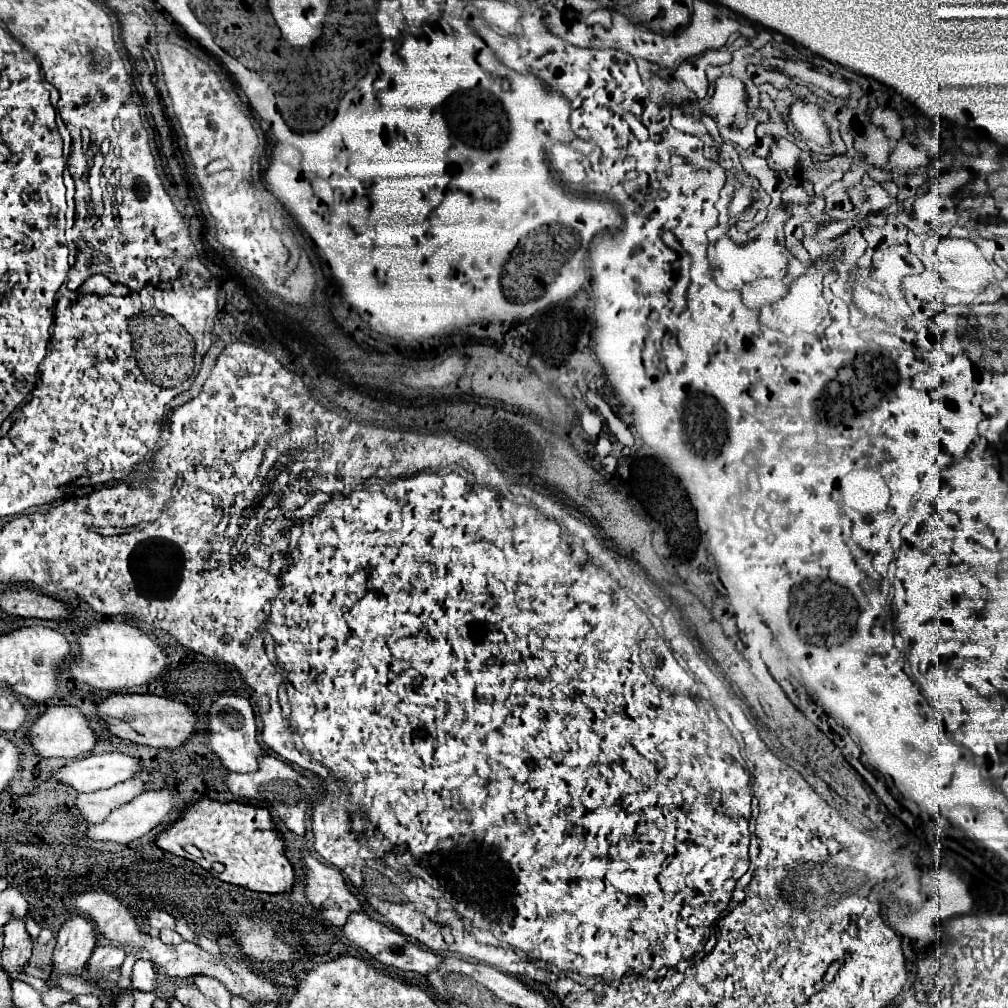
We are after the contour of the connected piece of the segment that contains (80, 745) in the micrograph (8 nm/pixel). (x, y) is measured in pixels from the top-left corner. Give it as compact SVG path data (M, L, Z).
M50 706L44 714L40 714L28 728L26 740L34 748L34 752L42 758L80 758L90 752L96 744L96 736L88 726L88 720L74 706Z

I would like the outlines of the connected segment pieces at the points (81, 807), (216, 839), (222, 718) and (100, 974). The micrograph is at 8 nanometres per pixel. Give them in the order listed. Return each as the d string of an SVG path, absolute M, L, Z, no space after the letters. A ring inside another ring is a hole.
M132 778L106 790L78 794L74 806L78 808L78 812L88 824L96 824L96 822L102 822L110 814L112 808L122 806L124 802L130 802L132 798L136 798L136 794L142 794L142 792L144 792L144 784Z
M210 798L188 802L180 818L170 828L162 830L154 838L154 844L160 850L166 850L180 858L190 858L184 846L192 844L202 852L202 856L194 860L196 864L200 864L208 872L212 870L214 864L222 864L222 870L214 872L218 880L242 886L252 892L278 894L290 890L294 882L294 870L284 856L282 840L274 830L268 810L250 804L238 804L238 802L220 804Z
M220 696L208 708L206 722L206 748L220 758L222 766L228 772L252 772L258 766L258 758L266 756L262 746L256 740L256 716L252 712L252 704L242 696Z
M112 944L96 946L90 956L90 962L88 962L92 980L94 982L106 980L114 970L118 970L122 966L124 958L126 958L126 952L120 950L120 946L112 946Z

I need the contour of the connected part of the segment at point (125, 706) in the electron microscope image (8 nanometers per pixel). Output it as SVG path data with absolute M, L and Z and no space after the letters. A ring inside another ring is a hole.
M110 694L96 704L96 714L112 736L152 748L178 748L194 736L198 724L198 716L186 704L150 694Z

